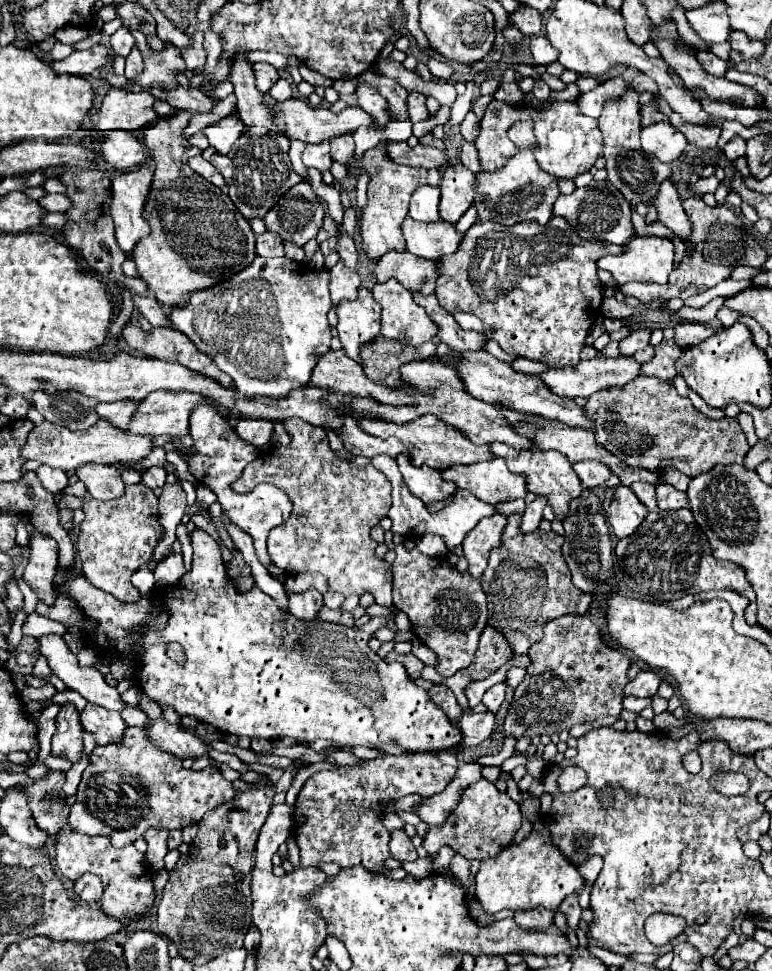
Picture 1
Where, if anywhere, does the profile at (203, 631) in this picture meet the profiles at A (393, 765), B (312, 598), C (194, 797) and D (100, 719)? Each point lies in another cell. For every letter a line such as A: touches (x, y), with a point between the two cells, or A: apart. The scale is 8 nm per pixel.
A: touches (424, 752)
B: touches (301, 619)
C: apart
D: apart

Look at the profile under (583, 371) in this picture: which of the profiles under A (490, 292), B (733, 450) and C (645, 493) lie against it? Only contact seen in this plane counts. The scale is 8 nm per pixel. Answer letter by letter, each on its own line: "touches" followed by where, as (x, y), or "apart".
A: touches (565, 366)
B: touches (614, 385)
C: apart

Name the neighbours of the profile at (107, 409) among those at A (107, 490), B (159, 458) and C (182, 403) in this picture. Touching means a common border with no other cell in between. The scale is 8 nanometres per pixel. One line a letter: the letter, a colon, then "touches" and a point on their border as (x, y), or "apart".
A: apart
B: apart
C: touches (132, 416)

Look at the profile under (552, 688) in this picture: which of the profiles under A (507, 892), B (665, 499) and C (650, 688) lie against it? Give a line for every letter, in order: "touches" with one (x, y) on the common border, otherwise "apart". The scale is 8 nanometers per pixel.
A: apart
B: apart
C: touches (625, 687)

